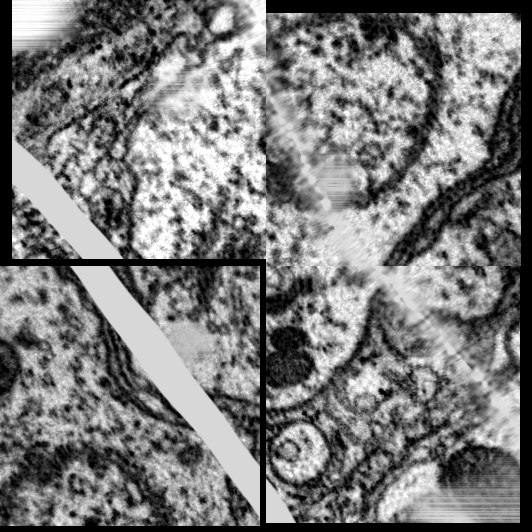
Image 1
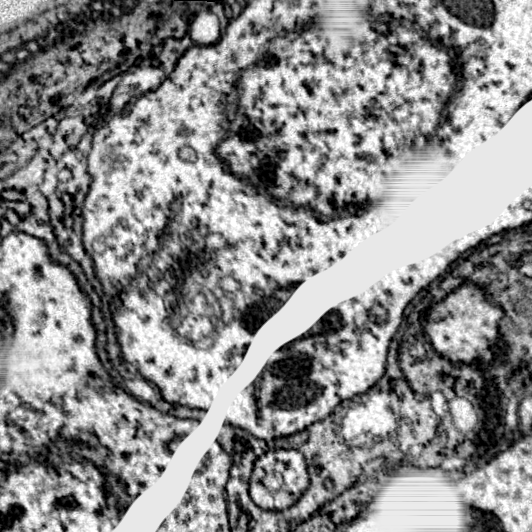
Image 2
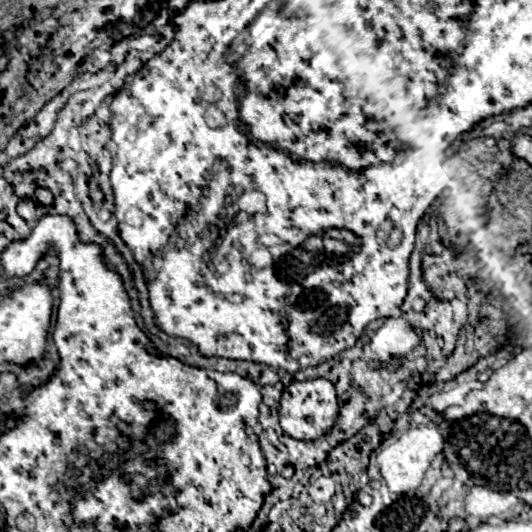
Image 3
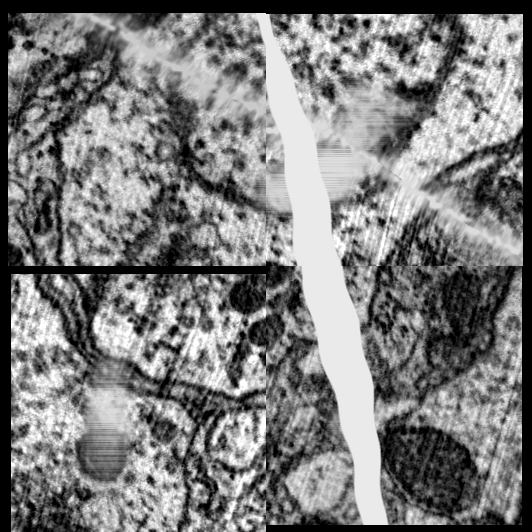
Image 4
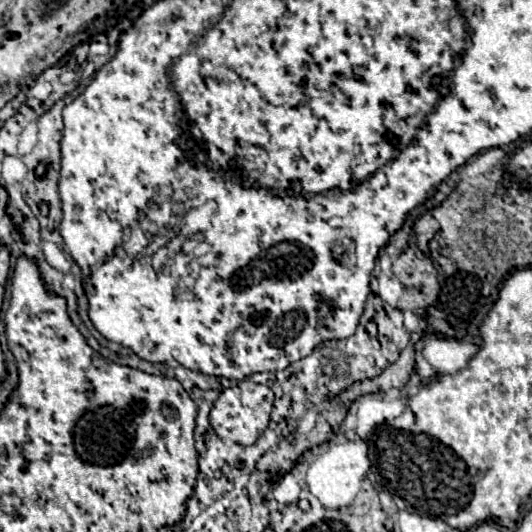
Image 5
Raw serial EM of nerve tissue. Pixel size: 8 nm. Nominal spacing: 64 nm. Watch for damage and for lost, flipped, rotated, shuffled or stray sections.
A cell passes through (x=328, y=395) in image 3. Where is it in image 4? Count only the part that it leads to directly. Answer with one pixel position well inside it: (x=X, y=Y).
(x=239, y=436)

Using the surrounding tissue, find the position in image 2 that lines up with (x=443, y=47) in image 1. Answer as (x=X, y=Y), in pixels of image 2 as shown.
(x=456, y=60)

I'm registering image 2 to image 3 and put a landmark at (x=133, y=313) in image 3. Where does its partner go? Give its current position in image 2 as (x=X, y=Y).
(x=93, y=346)

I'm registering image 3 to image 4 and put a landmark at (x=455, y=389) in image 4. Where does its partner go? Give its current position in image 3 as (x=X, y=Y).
(x=508, y=369)

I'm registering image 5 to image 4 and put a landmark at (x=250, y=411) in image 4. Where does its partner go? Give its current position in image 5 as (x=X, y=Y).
(x=252, y=393)

